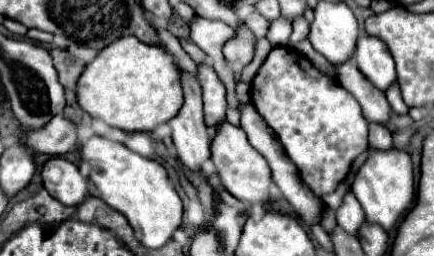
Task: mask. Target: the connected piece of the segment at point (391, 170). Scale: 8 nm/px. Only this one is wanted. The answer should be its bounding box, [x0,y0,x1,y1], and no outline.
[352,151,414,231]

